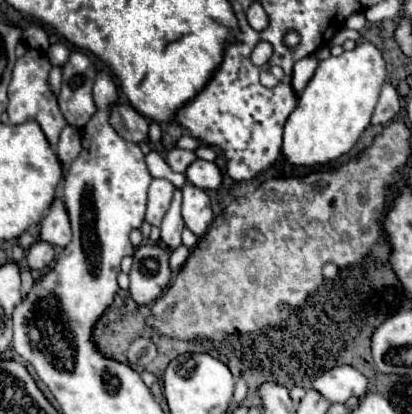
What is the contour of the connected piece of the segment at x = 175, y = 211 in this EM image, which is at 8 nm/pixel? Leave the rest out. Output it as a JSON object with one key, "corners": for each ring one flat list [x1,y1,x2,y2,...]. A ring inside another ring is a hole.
{"corners":[[176,188,174,190,174,198,172,198,172,204,170,204,170,210,166,212,164,220,162,220,162,244,166,248,178,248,182,244,180,240,180,234,184,230,184,220,182,220,182,214,180,214,180,204,182,204,182,190]]}

